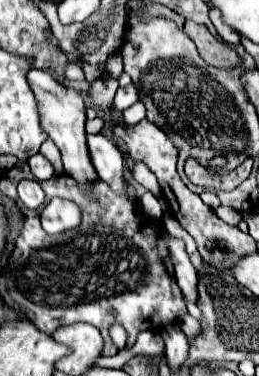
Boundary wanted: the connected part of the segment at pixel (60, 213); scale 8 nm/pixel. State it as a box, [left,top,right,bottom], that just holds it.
[42,198,80,234]

